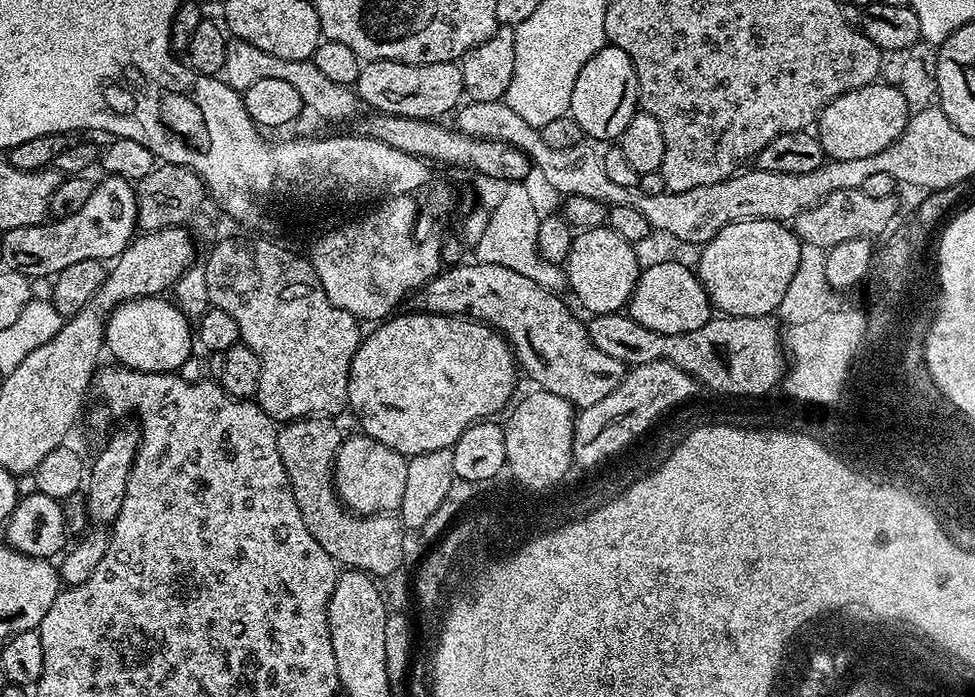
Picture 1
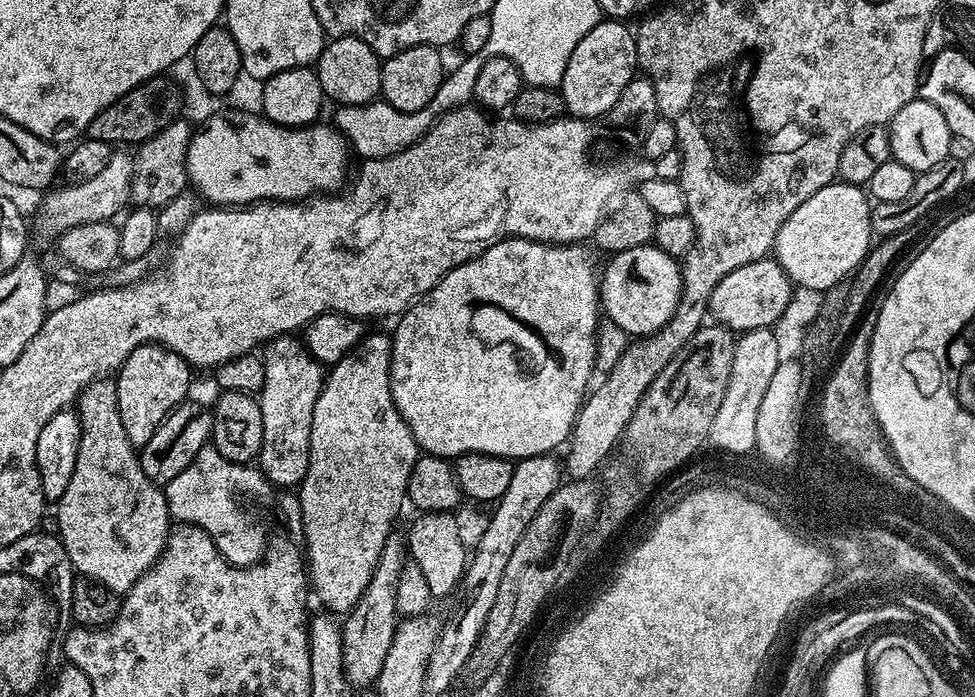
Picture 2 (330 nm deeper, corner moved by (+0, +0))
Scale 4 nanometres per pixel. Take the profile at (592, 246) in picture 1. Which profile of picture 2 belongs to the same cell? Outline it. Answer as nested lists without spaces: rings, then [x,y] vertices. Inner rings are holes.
[[[655,243],[622,250],[609,260],[612,261],[605,268],[603,265],[598,280],[603,315],[611,323],[622,326],[629,337],[653,336],[676,312],[682,290],[681,261],[663,252]]]

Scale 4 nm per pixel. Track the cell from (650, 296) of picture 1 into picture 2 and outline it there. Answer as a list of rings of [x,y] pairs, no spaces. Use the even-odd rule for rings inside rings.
[[[775,258],[750,262],[750,266],[738,266],[738,270],[730,270],[730,274],[718,282],[710,301],[710,312],[719,323],[725,328],[731,328],[736,334],[772,328],[786,310],[793,289],[792,281]]]

